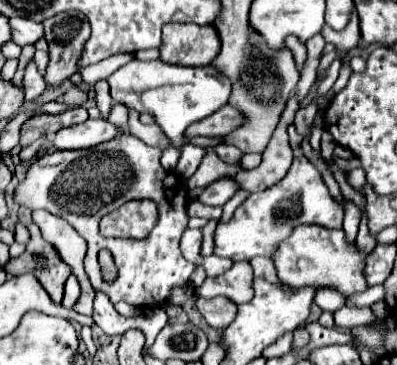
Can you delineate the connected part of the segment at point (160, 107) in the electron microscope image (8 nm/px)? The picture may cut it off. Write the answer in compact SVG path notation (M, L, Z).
M131 59L127 65L119 67L109 79L111 97L125 107L133 107L139 113L149 113L155 123L165 131L169 139L169 147L163 149L161 165L167 171L175 171L179 161L181 147L185 144L185 129L201 121L221 107L227 105L231 95L231 81L225 79L215 67L183 67L183 65L167 65L163 61L139 61Z

